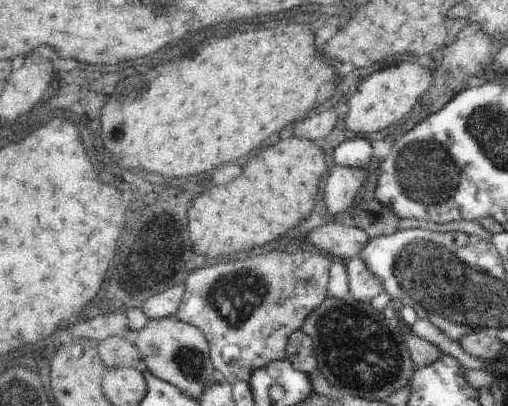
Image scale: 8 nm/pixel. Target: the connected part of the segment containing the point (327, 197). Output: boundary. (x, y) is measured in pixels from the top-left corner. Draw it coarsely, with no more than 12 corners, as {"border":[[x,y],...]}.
{"border":[[330,170],[324,206],[330,216],[352,206],[364,180],[362,170]]}

